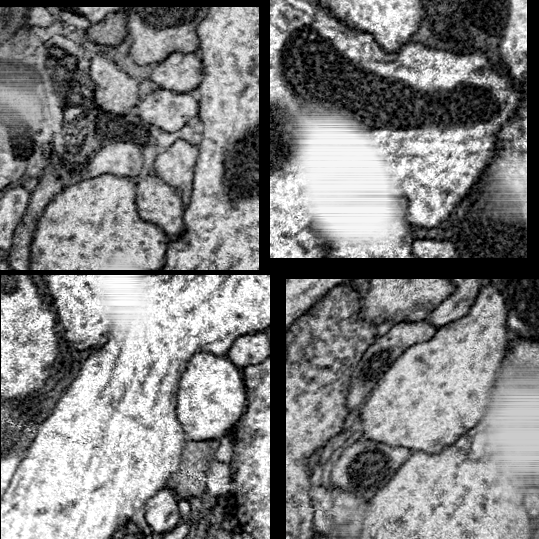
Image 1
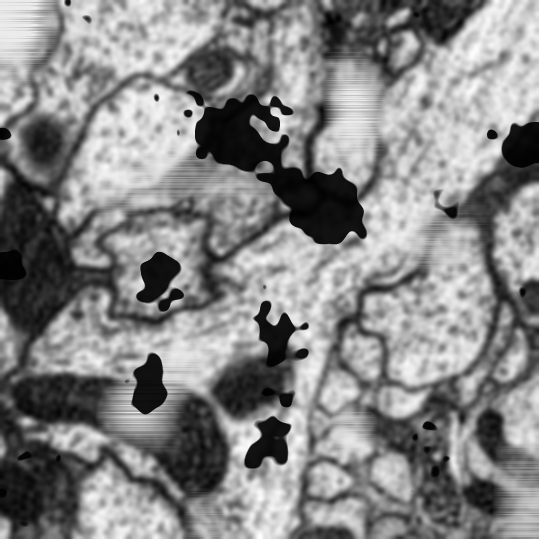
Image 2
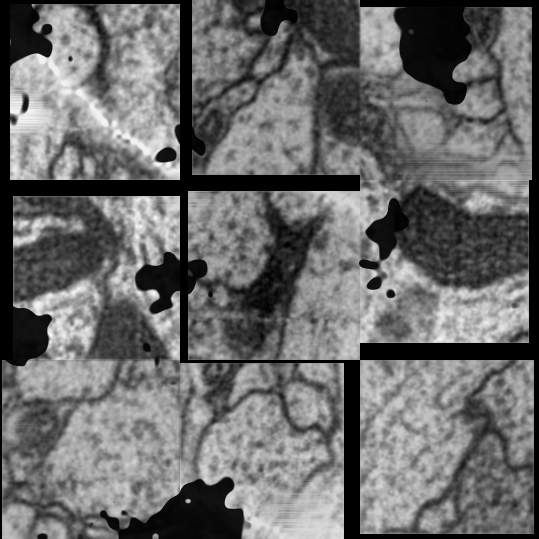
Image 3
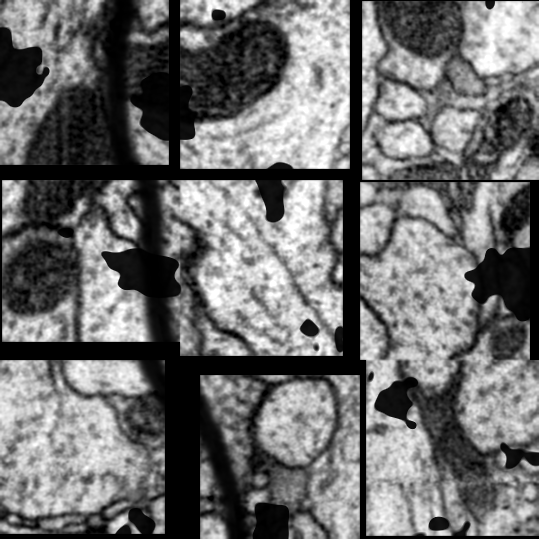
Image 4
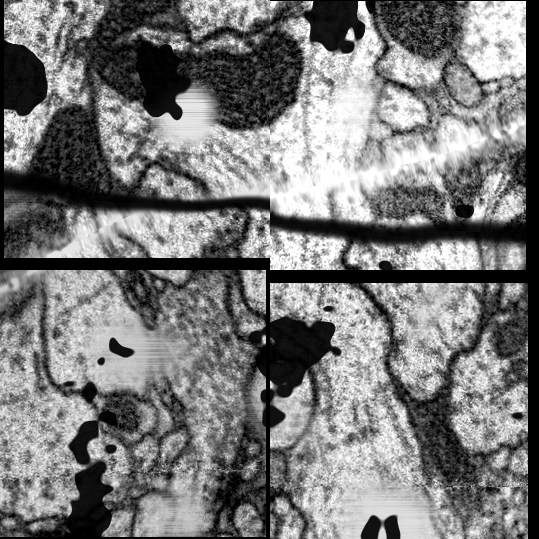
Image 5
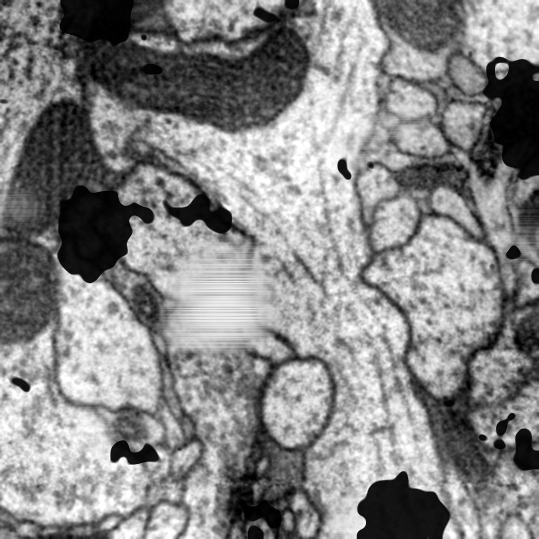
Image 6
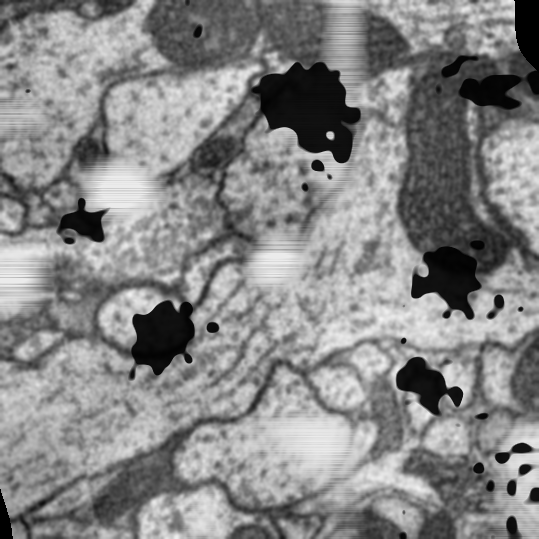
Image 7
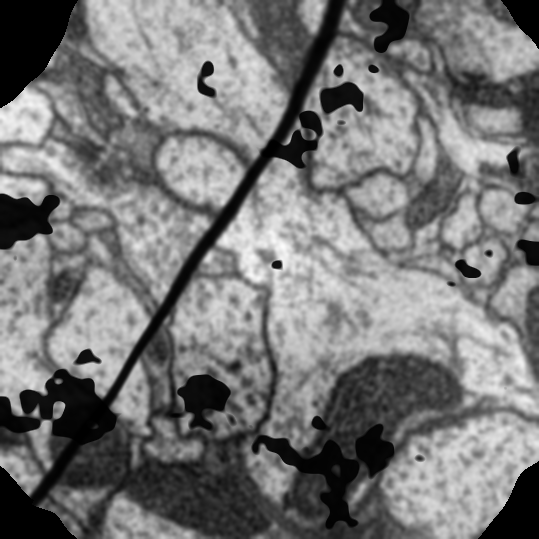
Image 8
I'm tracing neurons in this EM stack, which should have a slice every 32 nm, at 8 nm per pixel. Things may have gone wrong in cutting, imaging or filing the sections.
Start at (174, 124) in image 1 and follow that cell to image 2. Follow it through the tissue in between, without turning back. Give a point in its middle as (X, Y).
(347, 446)

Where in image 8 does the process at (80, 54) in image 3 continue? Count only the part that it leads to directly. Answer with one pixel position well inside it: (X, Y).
(198, 171)

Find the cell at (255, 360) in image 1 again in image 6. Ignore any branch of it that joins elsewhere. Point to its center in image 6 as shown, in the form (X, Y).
(260, 343)

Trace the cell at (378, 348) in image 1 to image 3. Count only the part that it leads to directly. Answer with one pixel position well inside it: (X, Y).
(212, 125)

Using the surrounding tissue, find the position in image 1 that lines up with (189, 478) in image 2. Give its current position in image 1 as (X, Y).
(313, 41)

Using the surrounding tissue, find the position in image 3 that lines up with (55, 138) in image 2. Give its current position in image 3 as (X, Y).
(344, 120)

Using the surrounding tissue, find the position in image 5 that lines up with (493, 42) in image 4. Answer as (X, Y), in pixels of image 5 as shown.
(494, 46)

